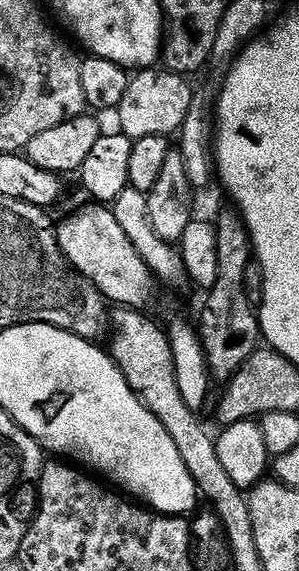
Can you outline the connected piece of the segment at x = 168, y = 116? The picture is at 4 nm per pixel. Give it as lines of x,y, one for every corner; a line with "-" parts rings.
143,66
139,72
128,79
125,94
121,94
121,102
117,109
119,115
118,131
123,132
131,141
145,138
145,134
157,134
170,137
178,133
185,122
185,114
189,114
189,106
193,89
186,75
172,72
166,66

